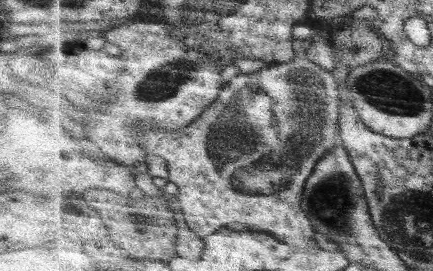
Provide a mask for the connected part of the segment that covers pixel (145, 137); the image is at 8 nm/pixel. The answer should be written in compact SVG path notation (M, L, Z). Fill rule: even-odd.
M309 57L305 59L295 58L289 63L269 65L268 68L261 68L257 72L251 74L241 74L231 78L217 100L210 105L191 125L179 130L161 129L158 125L148 125L142 121L139 123L139 131L136 131L136 137L141 137L139 143L145 149L148 155L157 155L163 157L167 161L169 169L169 178L167 180L178 187L178 193L173 200L181 206L181 213L185 217L185 222L189 227L198 233L201 237L206 238L212 233L218 232L221 228L227 228L231 223L241 223L241 225L257 229L258 232L265 232L274 235L281 243L297 247L298 249L320 249L315 243L313 235L315 235L314 222L311 222L310 215L303 210L303 192L305 191L307 179L314 173L315 167L327 156L327 153L335 149L335 147L343 146L340 135L340 83L333 76L331 71L327 71L319 67Z

